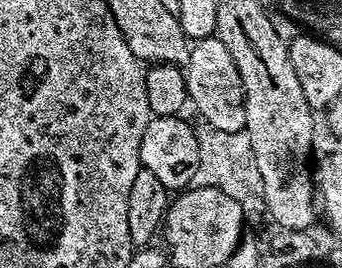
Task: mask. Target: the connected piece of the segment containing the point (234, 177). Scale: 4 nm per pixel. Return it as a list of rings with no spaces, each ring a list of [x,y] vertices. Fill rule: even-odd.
[[[208,124],[197,128],[200,143],[200,164],[196,175],[192,177],[189,188],[216,186],[226,195],[242,203],[243,212],[252,220],[260,223],[266,219],[266,200],[264,199],[264,181],[261,178],[260,167],[257,166],[256,153],[252,148],[251,135],[247,131],[219,131]]]

